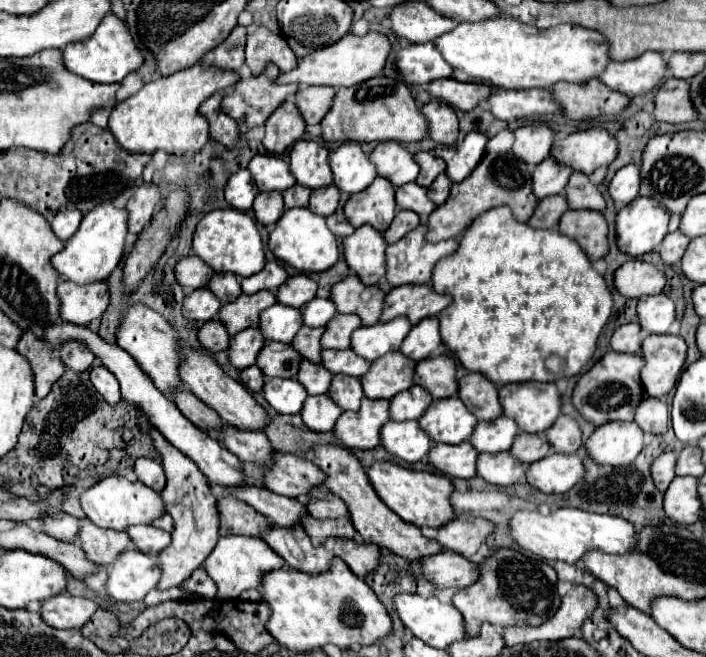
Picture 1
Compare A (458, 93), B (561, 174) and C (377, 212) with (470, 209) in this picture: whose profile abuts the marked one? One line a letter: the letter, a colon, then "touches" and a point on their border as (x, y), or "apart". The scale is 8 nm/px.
A: apart
B: touches (531, 185)
C: apart

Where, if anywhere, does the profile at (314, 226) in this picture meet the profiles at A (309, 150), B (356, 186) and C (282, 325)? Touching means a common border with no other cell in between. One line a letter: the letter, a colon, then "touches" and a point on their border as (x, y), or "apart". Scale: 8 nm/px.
A: apart
B: apart
C: apart

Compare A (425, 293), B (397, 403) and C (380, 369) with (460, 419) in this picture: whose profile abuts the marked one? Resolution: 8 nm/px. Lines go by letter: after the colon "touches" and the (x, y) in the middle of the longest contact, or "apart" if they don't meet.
A: apart
B: touches (425, 409)
C: apart

